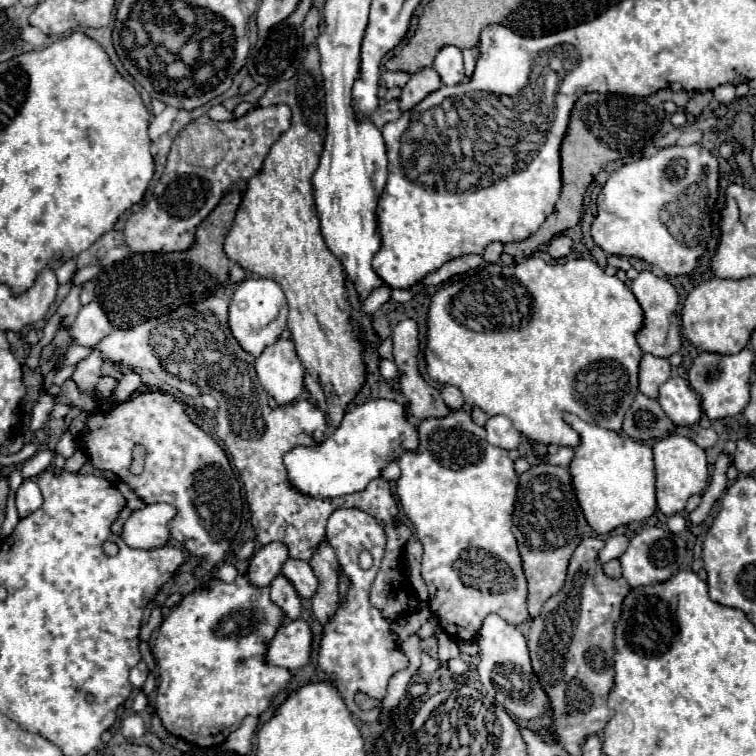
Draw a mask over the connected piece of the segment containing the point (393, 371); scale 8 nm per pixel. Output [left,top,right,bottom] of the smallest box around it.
[379,359,401,381]

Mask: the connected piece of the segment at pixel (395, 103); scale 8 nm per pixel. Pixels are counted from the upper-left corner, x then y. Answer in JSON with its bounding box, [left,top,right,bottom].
[371,100,401,128]

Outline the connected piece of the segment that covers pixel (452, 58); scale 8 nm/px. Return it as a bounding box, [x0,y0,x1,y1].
[433,46,465,86]

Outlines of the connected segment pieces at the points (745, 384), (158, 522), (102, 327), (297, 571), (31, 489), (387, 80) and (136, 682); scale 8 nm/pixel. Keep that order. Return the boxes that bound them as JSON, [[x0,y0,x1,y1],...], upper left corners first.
[[689,348,755,418],[121,504,175,550],[69,300,113,348],[281,558,317,598],[15,480,43,518],[379,70,409,88],[129,660,147,688]]

